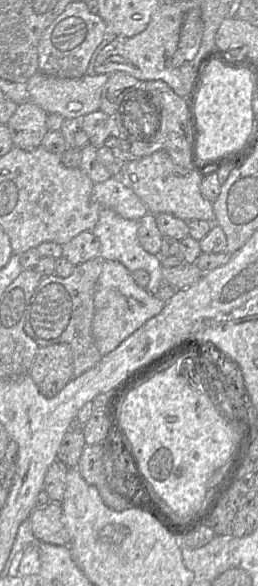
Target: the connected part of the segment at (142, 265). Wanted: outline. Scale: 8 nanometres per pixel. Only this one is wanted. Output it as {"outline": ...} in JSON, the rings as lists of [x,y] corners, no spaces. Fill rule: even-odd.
{"outline":[[[102,209],[91,233],[94,234],[100,242],[99,256],[103,260],[120,262],[131,273],[137,270],[147,271],[150,275],[150,281],[146,290],[155,296],[159,291],[160,285],[164,281],[160,256],[148,253],[141,246],[138,239],[138,229],[138,221],[122,218],[113,210]]]}

